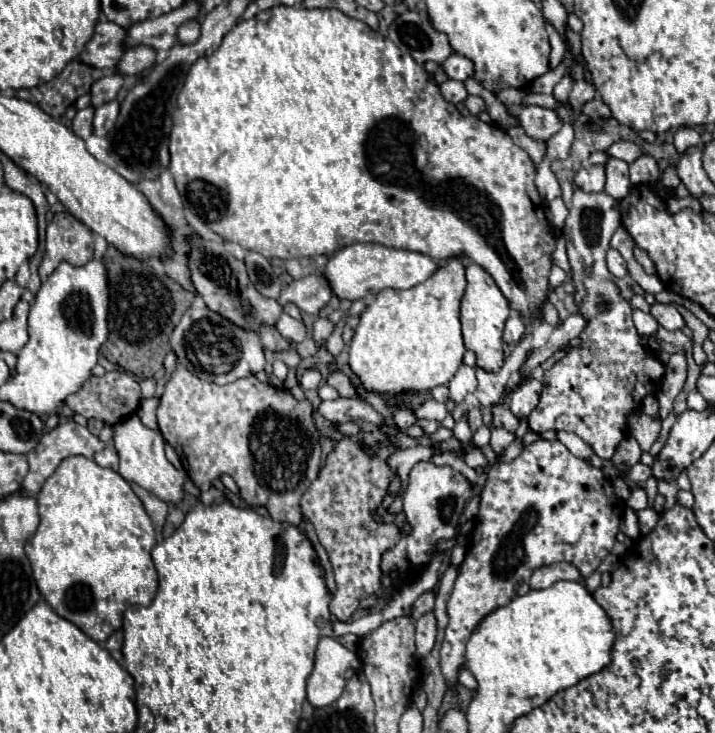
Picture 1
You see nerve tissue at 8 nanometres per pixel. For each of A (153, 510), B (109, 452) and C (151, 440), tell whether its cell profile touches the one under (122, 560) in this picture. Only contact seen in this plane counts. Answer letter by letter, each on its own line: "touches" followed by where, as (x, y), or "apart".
A: touches (144, 508)
B: touches (104, 466)
C: touches (123, 478)

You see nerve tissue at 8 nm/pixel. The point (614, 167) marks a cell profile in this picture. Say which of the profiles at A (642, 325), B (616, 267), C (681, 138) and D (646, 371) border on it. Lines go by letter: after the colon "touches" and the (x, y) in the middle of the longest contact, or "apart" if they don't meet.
A: apart
B: apart
C: apart
D: touches (611, 196)

